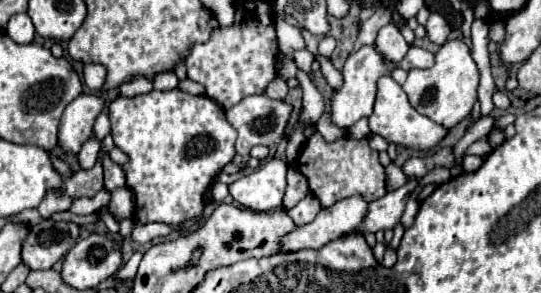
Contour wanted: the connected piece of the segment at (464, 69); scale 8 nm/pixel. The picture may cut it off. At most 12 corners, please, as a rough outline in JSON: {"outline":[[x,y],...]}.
{"outline":[[463,38],[411,70],[411,106],[445,128],[471,114],[479,68]]}

